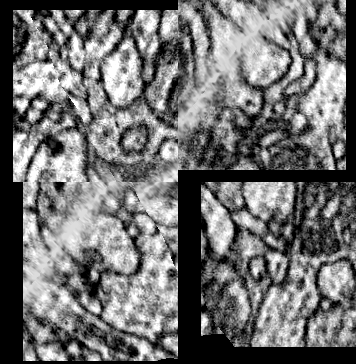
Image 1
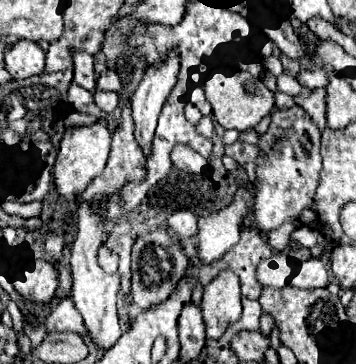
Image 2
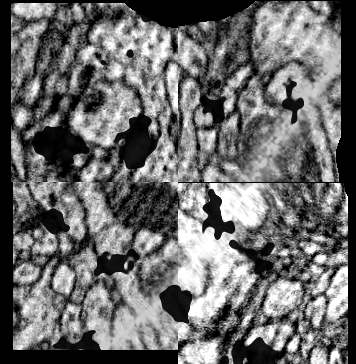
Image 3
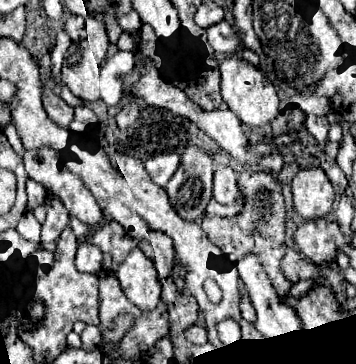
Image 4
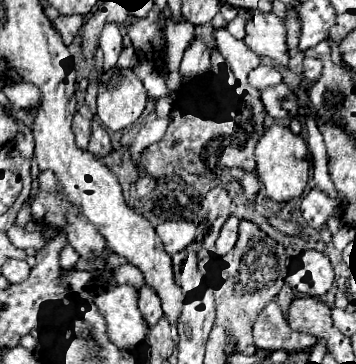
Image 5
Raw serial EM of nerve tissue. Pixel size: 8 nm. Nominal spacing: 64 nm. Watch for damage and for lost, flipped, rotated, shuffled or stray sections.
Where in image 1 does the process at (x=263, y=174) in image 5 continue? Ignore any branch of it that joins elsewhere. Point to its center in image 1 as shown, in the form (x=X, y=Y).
(x=269, y=192)

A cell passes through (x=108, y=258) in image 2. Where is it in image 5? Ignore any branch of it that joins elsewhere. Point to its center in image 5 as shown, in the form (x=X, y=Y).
(x=225, y=243)

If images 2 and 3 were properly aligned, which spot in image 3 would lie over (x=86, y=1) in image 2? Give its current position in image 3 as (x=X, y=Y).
(x=233, y=29)

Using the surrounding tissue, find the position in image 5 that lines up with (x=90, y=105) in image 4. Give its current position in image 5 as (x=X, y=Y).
(x=112, y=138)

